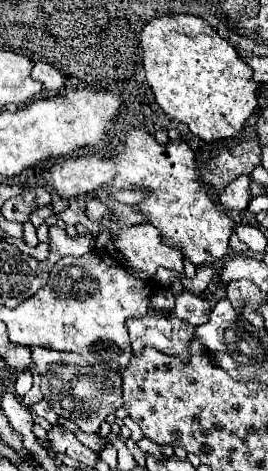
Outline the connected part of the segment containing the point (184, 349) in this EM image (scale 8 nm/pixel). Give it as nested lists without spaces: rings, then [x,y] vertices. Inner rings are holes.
[[[174,314],[166,316],[148,316],[148,318],[130,318],[126,322],[132,354],[142,354],[144,348],[156,348],[168,356],[182,356],[186,364],[190,358],[190,342],[194,338],[194,328],[186,322],[180,322]]]

